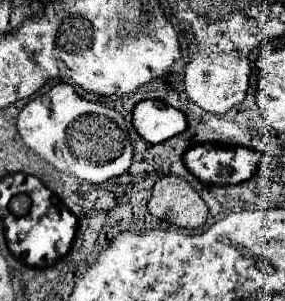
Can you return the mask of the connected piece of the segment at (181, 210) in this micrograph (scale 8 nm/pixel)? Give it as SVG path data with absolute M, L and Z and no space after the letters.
M163 176L153 186L149 212L159 220L181 228L197 228L207 216L209 208L201 196L179 176Z

